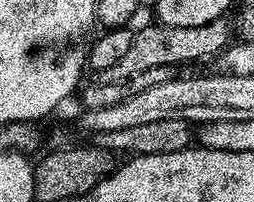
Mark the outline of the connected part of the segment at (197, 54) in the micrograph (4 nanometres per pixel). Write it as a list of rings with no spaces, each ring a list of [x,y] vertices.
[[[218,17],[209,23],[201,23],[201,27],[169,27],[152,23],[143,30],[140,28],[125,56],[118,63],[98,70],[97,79],[101,83],[117,83],[120,79],[129,79],[129,75],[137,75],[137,71],[149,71],[149,67],[180,67],[203,61],[206,57],[214,59],[227,48],[233,37],[232,26],[227,26],[225,22],[223,17]]]

